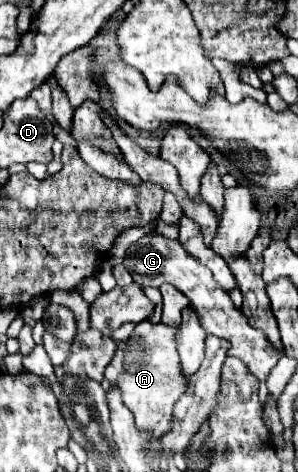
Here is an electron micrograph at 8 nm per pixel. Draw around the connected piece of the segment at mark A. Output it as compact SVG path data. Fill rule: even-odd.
M159 325L159 337L153 333L143 333L137 337L129 337L125 341L117 341L117 351L113 361L105 369L105 379L111 387L119 387L123 393L123 403L135 415L137 427L149 431L153 437L161 437L171 429L173 423L173 407L179 397L185 393L187 379L179 367L179 355L175 351L175 329ZM155 343L165 349L155 349Z

